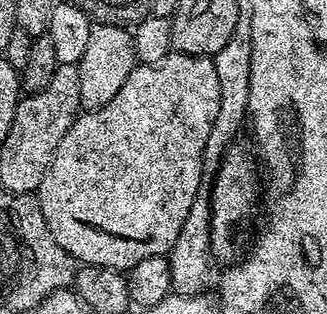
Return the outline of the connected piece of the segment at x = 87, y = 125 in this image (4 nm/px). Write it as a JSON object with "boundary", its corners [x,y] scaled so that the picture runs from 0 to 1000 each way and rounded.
{"boundary":[[[526,166],[477,210],[413,207],[410,223],[367,271],[355,306],[330,331],[291,350],[242,360],[239,379],[196,420],[196,446],[183,446],[183,471],[159,497],[159,522],[116,589],[110,627],[122,650],[122,675],[135,675],[135,701],[183,790],[226,818],[229,838],[260,844],[306,844],[318,854],[391,866],[428,828],[453,828],[453,815],[517,812],[526,777],[538,777],[538,752],[550,752],[587,637],[599,627],[612,596],[615,510],[624,497],[624,465],[636,449],[636,427],[661,385],[661,363],[673,347],[673,252],[661,242],[661,217],[642,185],[615,185],[584,172]]]}

